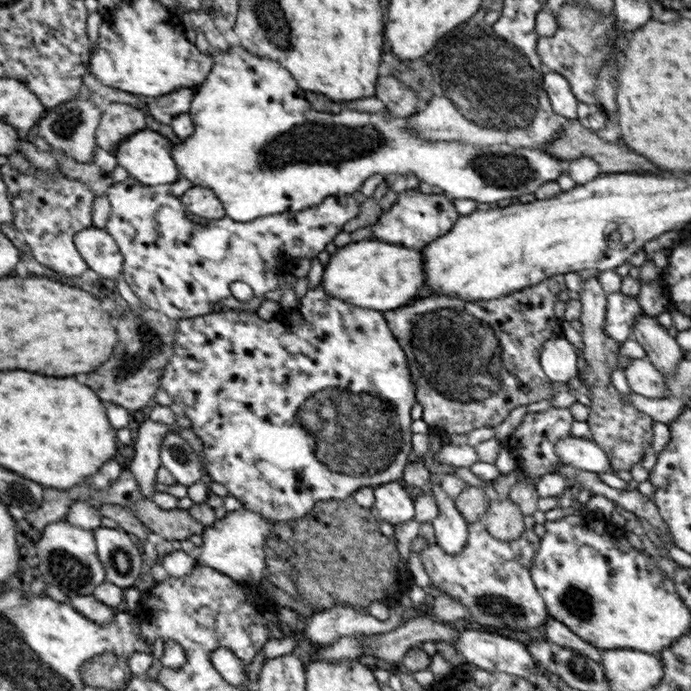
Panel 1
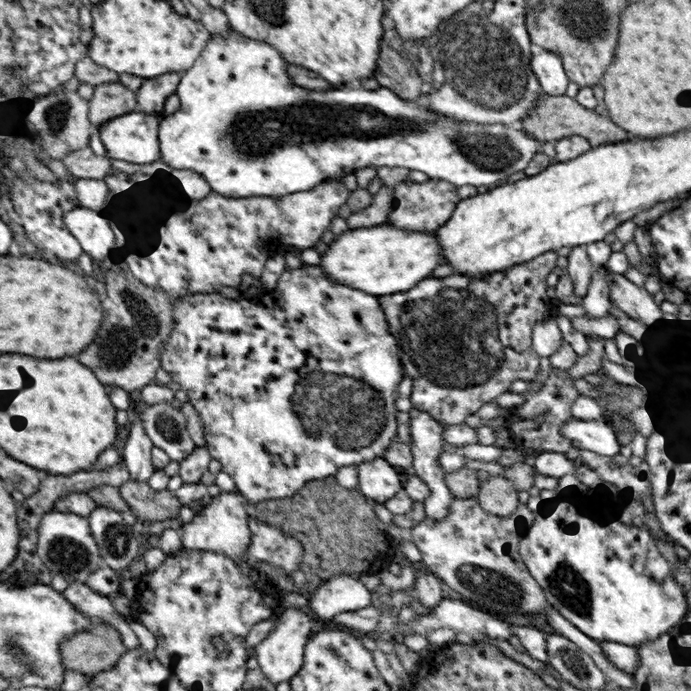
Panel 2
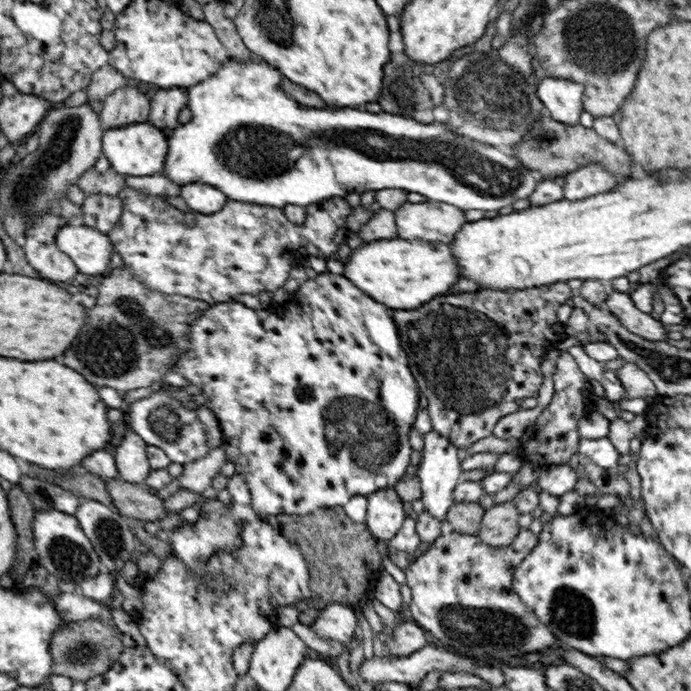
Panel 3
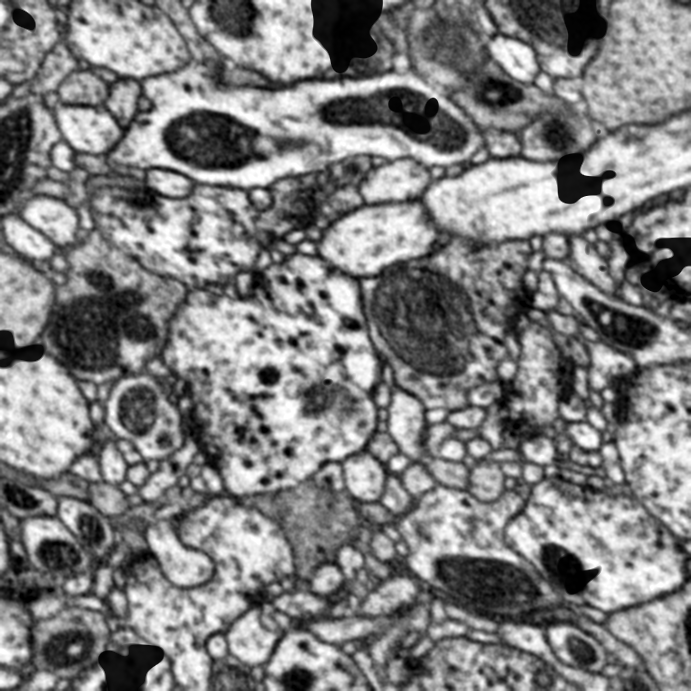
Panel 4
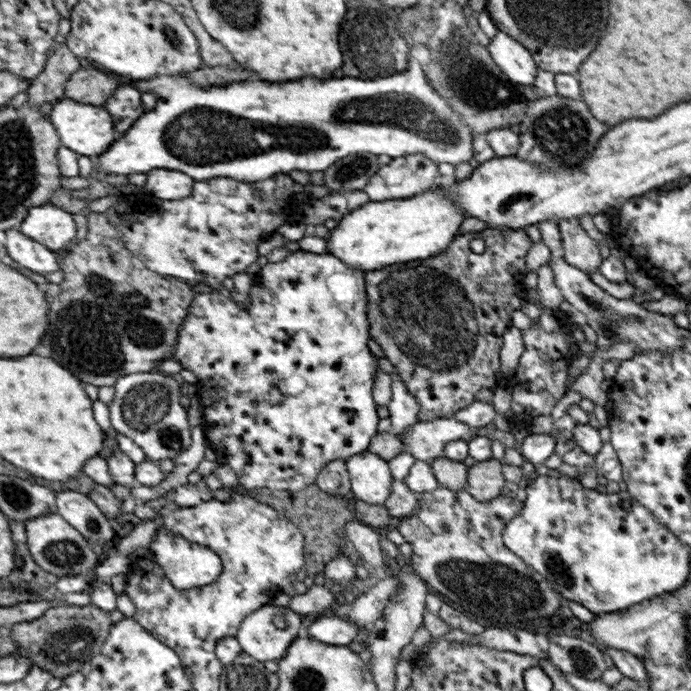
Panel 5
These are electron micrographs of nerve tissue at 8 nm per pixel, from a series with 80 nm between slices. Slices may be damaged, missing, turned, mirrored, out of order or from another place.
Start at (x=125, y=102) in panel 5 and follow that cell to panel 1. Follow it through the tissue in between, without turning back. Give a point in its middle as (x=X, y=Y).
(x=165, y=111)

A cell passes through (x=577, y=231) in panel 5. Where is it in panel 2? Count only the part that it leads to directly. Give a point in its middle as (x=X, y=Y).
(x=636, y=303)

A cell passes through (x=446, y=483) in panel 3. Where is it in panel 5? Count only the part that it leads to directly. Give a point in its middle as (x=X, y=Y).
(x=403, y=407)

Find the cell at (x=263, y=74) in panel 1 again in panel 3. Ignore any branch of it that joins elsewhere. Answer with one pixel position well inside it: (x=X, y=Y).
(x=262, y=147)

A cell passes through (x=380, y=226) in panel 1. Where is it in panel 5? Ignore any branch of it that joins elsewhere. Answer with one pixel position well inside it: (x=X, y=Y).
(x=406, y=176)

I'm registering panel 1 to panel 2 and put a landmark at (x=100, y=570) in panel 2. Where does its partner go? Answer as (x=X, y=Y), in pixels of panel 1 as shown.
(x=107, y=587)

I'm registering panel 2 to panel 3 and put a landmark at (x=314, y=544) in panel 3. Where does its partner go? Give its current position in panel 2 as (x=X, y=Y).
(x=311, y=520)

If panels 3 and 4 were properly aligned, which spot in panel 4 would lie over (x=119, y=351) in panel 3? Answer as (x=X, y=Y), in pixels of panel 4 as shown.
(x=97, y=336)

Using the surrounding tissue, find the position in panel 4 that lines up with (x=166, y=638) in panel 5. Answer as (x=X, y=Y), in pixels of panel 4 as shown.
(x=160, y=639)

